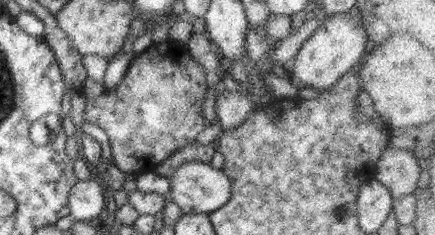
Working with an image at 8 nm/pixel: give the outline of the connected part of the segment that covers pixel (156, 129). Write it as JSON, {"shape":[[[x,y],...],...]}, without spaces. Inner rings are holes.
{"shape":[[[167,39],[152,42],[140,55],[135,56],[122,79],[122,83],[108,93],[86,101],[84,123],[99,125],[108,135],[112,150],[112,161],[129,174],[154,171],[158,163],[168,159],[181,147],[194,142],[196,135],[208,125],[202,116],[202,103],[206,95],[207,81],[204,69],[192,59],[188,48]]]}

